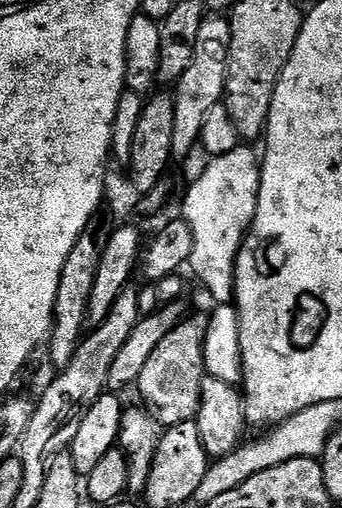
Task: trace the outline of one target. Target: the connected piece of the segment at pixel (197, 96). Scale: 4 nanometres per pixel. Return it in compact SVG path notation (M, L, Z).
M224 16L205 17L198 40L194 44L194 64L186 68L186 72L174 86L174 148L173 155L177 159L184 158L193 149L197 149L202 132L202 123L206 121L206 112L214 108L224 97L226 76L228 75L228 49L232 24Z

